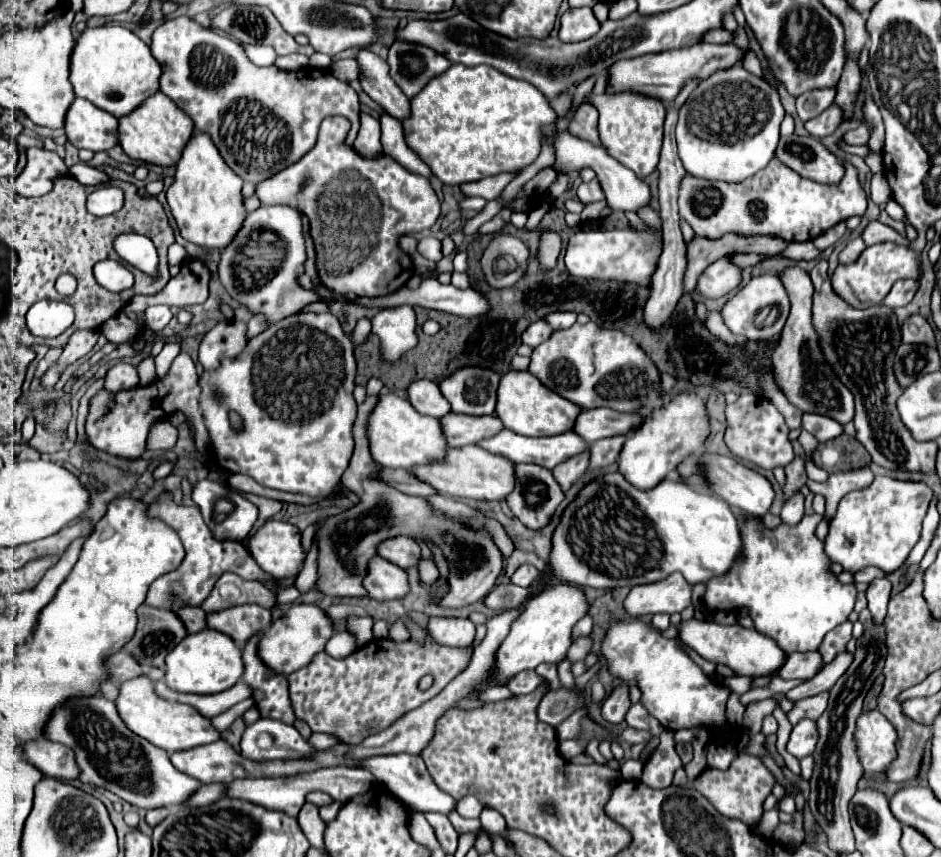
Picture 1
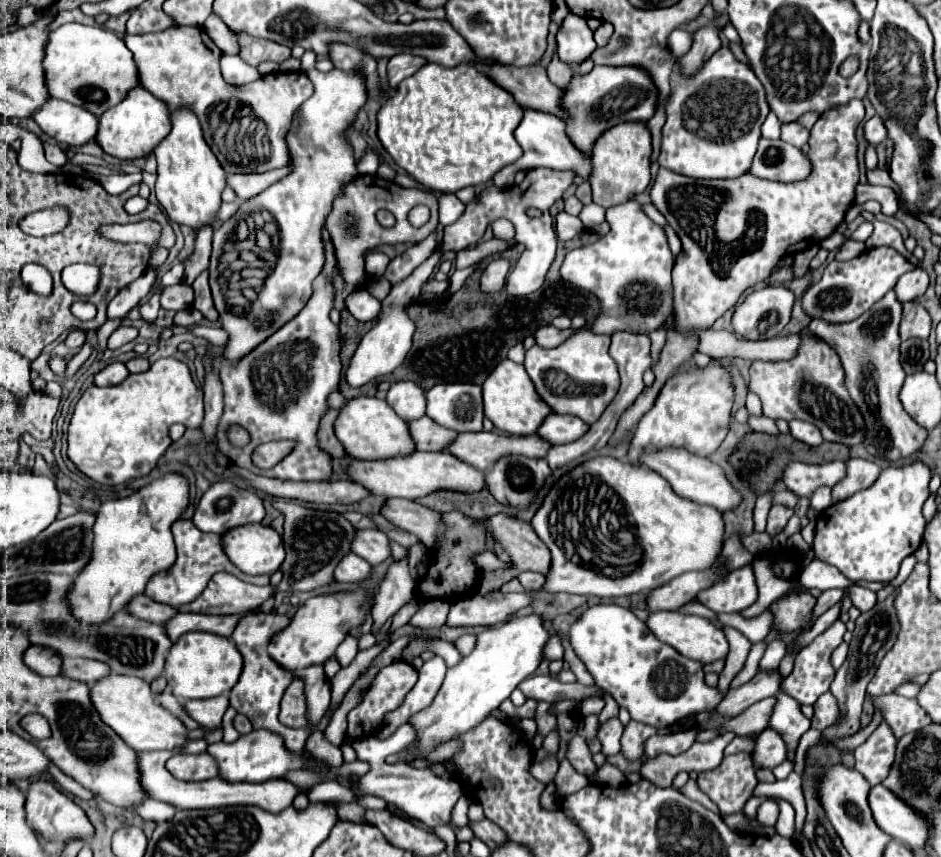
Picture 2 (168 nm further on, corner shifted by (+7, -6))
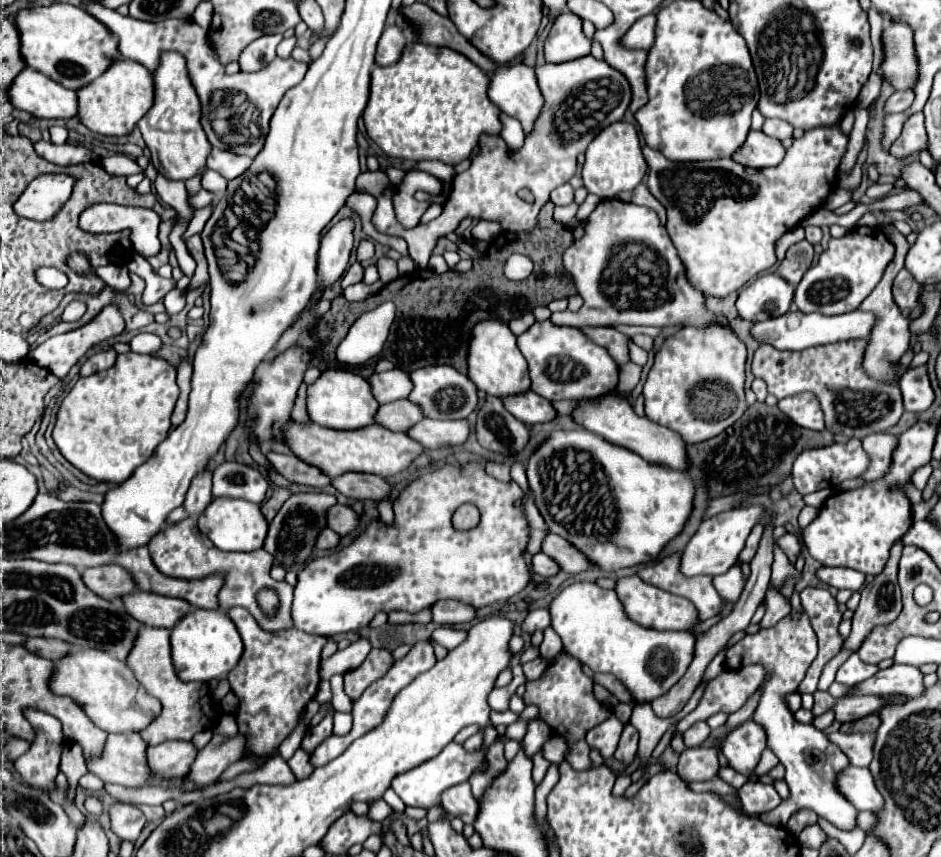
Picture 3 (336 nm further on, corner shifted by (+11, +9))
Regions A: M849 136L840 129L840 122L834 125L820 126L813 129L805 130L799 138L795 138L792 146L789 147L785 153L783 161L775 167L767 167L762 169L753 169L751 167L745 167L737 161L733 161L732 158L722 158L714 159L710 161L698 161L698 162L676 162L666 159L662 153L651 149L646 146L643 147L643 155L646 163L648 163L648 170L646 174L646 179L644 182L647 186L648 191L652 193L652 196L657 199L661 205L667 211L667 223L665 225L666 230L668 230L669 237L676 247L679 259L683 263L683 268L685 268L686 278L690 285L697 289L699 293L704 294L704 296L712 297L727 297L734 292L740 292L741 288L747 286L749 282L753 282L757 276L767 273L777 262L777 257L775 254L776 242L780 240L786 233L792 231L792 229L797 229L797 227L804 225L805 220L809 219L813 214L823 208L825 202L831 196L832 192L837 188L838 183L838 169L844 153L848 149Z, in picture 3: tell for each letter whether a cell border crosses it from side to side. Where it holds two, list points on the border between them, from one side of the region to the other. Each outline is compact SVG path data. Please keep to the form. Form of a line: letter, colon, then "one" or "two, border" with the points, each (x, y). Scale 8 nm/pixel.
A: one

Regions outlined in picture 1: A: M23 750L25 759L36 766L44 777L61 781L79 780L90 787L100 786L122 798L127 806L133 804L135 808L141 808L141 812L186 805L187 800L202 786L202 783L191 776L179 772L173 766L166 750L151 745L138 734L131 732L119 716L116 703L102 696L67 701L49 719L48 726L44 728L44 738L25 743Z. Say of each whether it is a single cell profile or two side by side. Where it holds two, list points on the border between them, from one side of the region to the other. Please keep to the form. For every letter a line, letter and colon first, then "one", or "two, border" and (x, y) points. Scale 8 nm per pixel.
A: two, border (44, 737), (53, 741), (59, 741), (73, 750), (75, 763), (79, 771), (78, 779)

